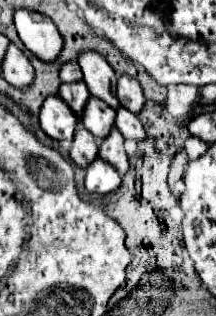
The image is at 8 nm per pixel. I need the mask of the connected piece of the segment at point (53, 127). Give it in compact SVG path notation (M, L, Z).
M55 94L45 98L39 120L41 120L43 132L55 140L71 140L75 126L79 122L73 110Z

